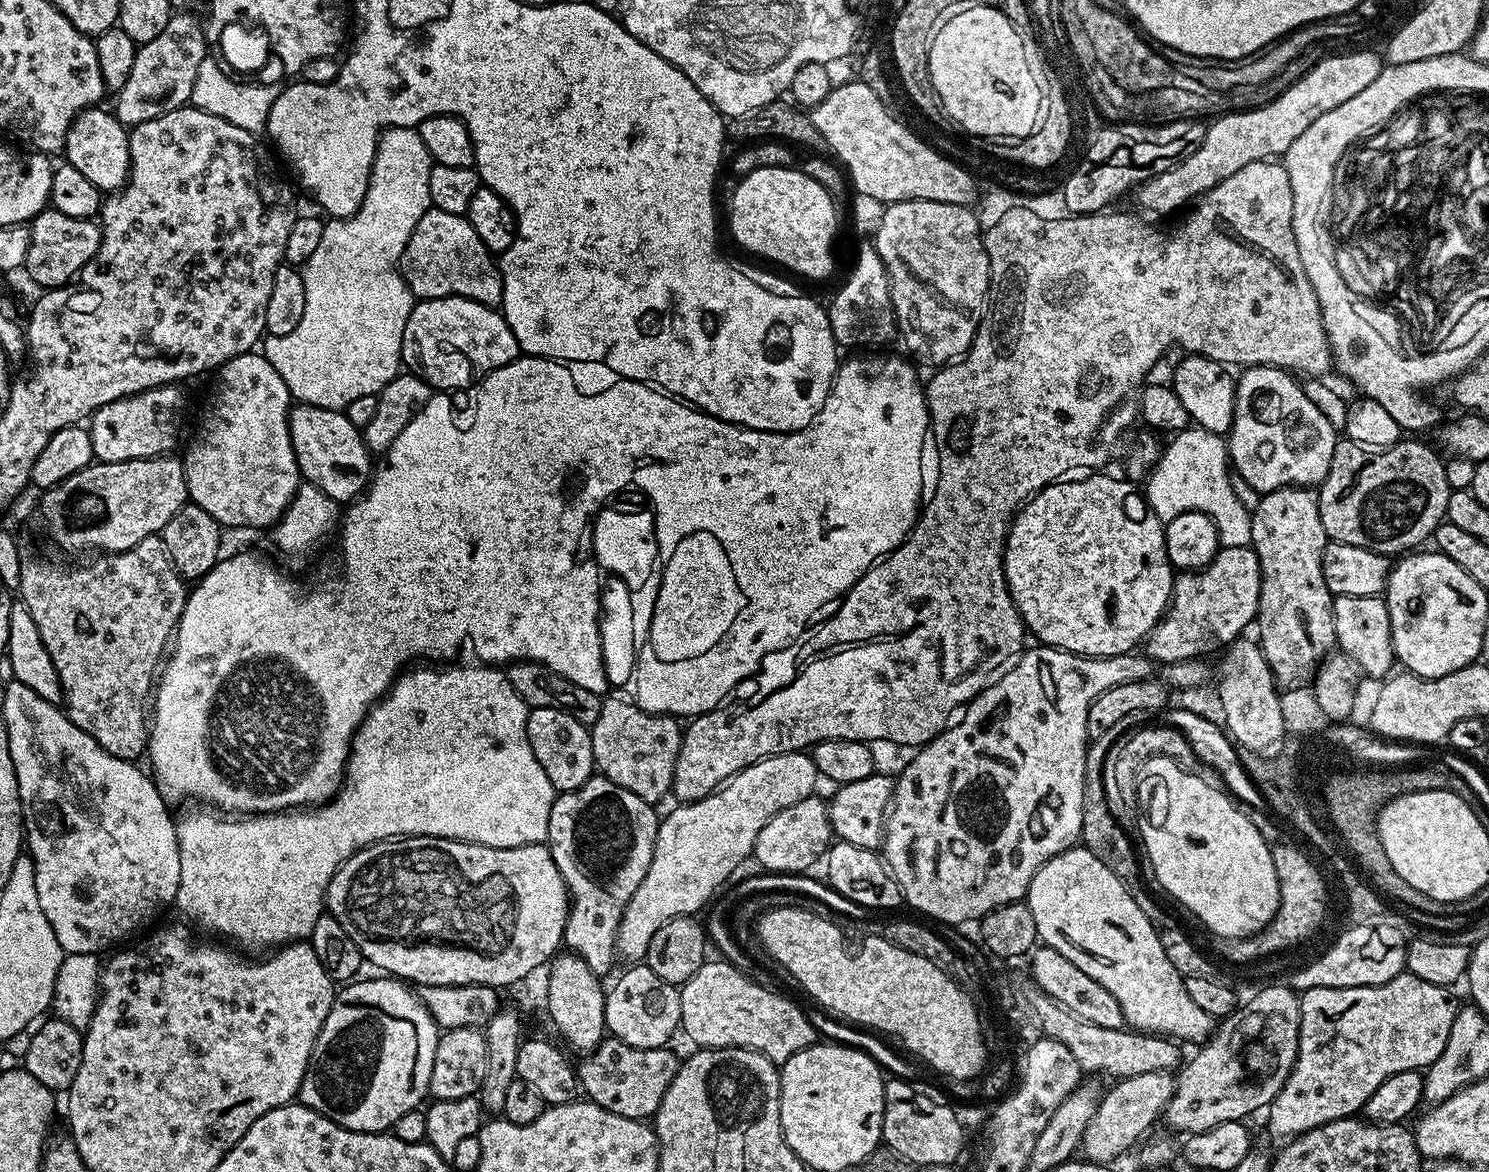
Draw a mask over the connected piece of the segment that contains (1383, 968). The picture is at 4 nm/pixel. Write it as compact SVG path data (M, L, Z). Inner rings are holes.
M1348 926L1345 932L1321 954L1293 974L1290 984L1293 989L1305 988L1369 988L1390 982L1405 971L1406 936L1391 926L1369 928Z

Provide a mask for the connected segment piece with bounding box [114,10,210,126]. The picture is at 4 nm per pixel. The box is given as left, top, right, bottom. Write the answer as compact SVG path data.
M188 10L177 11L166 22L166 30L150 38L150 42L139 45L134 58L134 66L130 66L130 74L120 91L115 93L116 108L114 115L119 124L131 126L150 122L150 118L158 118L162 114L170 114L170 110L185 107L191 101L194 90L194 78L198 78L198 66L209 55L209 37L205 25Z

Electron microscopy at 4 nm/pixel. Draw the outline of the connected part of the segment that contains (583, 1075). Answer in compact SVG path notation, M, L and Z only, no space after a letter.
M605 1038L578 1064L578 1084L583 1095L593 1104L622 1114L622 1118L647 1121L655 1117L658 1106L680 1069L681 1061L671 1052L671 1047L639 1048L615 1038Z

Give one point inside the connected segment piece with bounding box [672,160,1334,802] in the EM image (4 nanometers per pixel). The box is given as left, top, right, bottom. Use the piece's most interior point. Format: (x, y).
(1080, 310)

